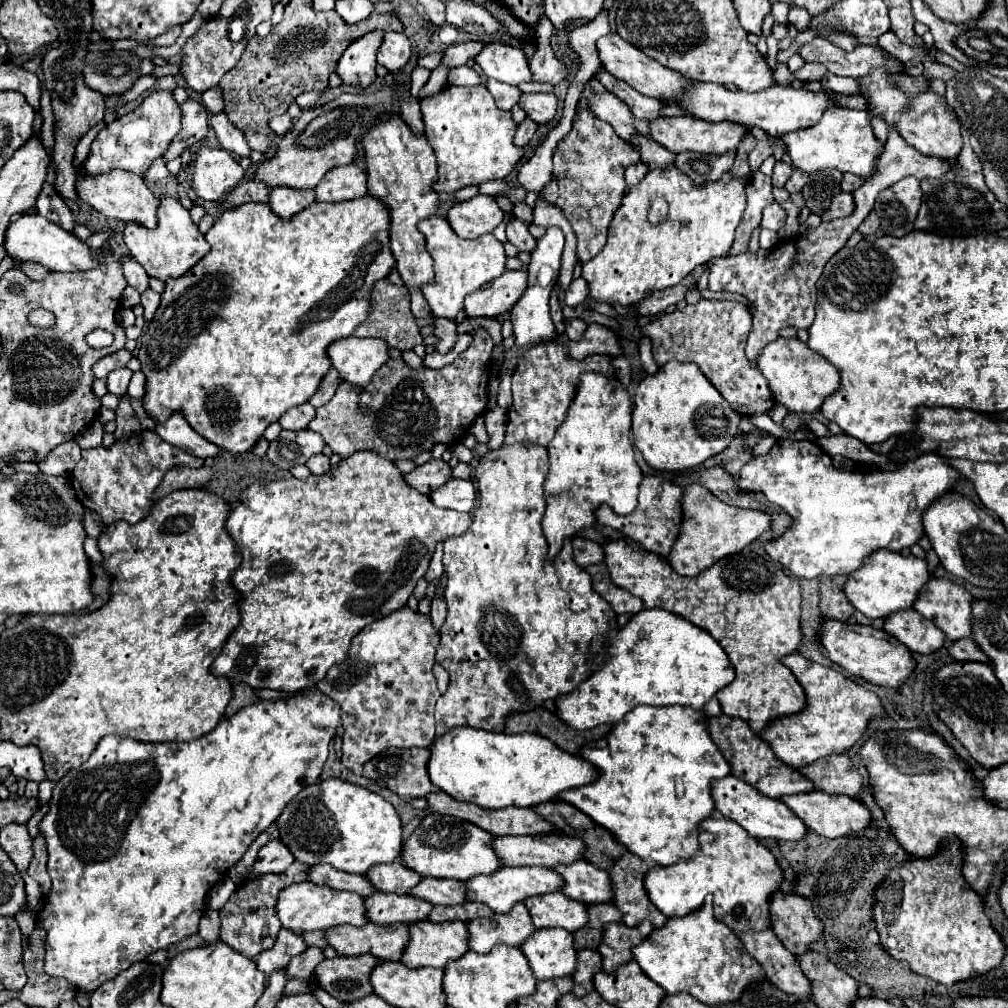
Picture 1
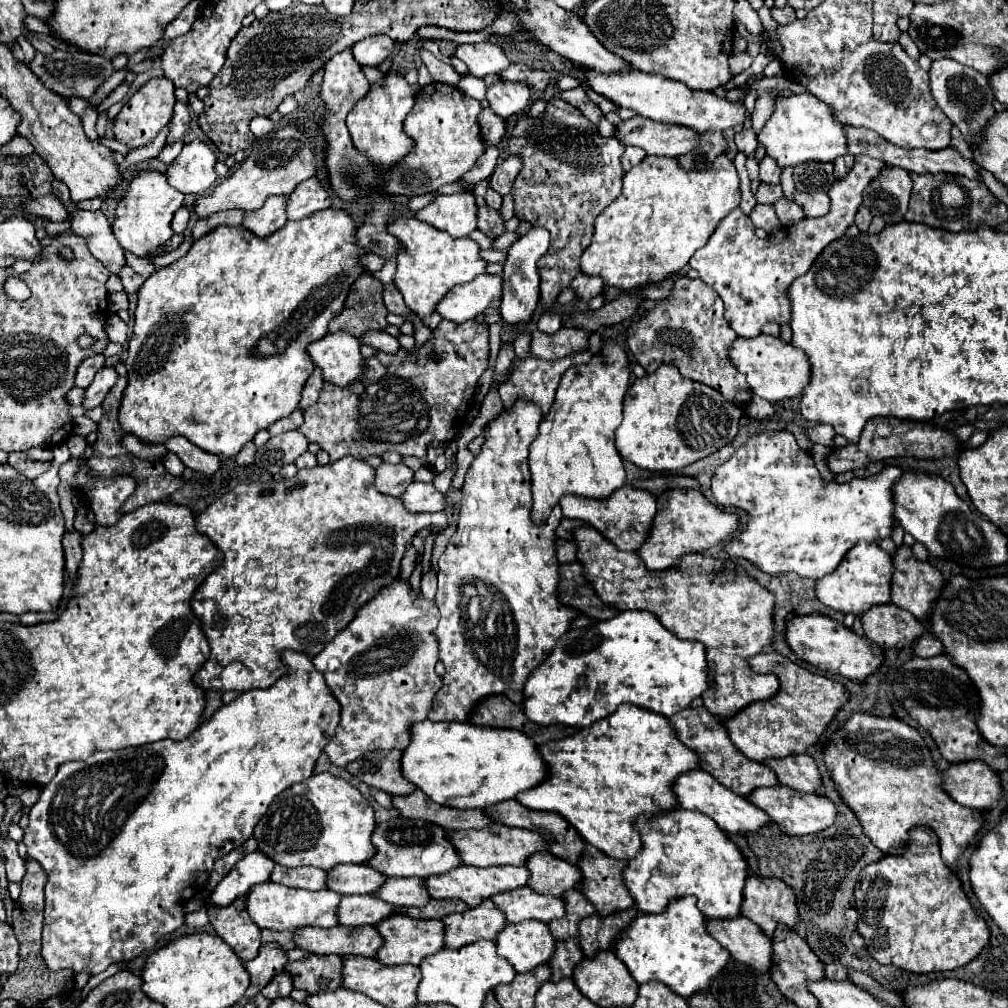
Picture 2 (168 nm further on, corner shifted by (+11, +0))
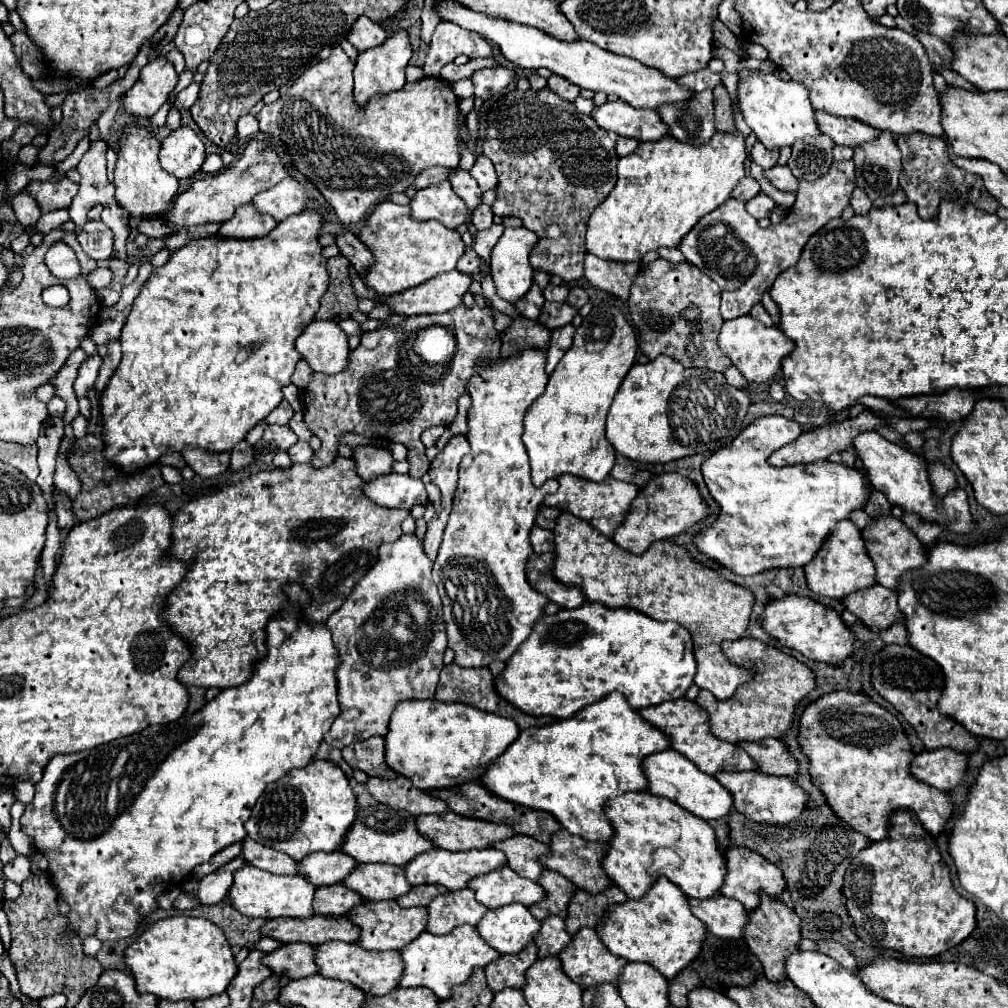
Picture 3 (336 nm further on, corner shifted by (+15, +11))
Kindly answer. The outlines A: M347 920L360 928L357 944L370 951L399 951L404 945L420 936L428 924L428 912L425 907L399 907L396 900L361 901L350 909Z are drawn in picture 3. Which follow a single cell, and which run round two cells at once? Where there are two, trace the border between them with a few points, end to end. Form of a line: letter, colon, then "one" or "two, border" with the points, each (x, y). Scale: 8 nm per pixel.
A: one

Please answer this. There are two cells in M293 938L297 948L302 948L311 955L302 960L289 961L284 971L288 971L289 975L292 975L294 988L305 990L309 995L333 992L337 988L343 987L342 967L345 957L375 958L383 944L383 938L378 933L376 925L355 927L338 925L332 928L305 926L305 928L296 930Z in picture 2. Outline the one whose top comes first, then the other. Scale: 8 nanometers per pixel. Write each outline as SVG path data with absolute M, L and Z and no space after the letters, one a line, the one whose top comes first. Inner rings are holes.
M338 925L332 928L305 926L296 930L293 938L297 948L311 954L337 954L342 957L375 958L383 944L383 938L376 925Z
M311 954L306 958L298 961L289 961L284 968L292 975L294 988L305 990L309 995L320 994L320 992L333 992L337 988L343 987L342 967L345 957L330 955Z

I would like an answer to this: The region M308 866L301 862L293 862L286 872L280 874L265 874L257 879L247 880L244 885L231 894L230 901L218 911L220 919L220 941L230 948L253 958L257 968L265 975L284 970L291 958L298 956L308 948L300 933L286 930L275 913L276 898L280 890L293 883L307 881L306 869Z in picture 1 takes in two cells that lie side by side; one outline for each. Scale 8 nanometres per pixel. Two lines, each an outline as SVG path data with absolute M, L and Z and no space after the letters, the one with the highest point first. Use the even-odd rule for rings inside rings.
M293 862L286 872L261 875L257 879L247 880L244 885L238 887L238 890L231 894L230 901L218 911L221 924L220 941L247 958L254 958L261 952L273 948L278 932L282 929L275 913L276 898L280 890L287 886L307 881L307 867L301 862Z
M282 928L275 939L273 948L261 952L254 961L260 972L271 975L273 972L284 970L291 958L298 956L308 948L300 933Z

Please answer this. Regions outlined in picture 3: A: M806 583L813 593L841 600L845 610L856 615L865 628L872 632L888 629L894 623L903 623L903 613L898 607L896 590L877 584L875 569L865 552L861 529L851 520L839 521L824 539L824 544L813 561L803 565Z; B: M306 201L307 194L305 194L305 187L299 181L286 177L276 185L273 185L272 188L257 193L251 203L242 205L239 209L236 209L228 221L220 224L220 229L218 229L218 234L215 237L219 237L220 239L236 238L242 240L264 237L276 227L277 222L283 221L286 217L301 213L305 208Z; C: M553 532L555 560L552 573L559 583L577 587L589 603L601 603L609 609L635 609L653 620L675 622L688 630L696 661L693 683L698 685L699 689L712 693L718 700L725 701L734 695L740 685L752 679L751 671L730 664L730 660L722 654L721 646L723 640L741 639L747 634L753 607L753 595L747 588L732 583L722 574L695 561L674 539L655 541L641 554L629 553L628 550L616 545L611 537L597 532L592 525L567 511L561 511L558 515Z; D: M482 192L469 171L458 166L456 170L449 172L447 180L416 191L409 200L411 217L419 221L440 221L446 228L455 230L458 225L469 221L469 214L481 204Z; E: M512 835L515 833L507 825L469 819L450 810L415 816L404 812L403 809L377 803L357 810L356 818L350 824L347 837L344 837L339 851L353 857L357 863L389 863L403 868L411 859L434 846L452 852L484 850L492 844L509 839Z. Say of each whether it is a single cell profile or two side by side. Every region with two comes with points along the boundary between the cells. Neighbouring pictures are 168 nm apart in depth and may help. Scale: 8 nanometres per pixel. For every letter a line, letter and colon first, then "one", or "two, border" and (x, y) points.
A: two, border (876, 584), (874, 583), (869, 587), (850, 592), (840, 599)
B: two, border (251, 203), (257, 212), (269, 215), (277, 221)
C: one
D: two, border (446, 180), (459, 196), (470, 212)
E: two, border (415, 816), (415, 826), (434, 845)

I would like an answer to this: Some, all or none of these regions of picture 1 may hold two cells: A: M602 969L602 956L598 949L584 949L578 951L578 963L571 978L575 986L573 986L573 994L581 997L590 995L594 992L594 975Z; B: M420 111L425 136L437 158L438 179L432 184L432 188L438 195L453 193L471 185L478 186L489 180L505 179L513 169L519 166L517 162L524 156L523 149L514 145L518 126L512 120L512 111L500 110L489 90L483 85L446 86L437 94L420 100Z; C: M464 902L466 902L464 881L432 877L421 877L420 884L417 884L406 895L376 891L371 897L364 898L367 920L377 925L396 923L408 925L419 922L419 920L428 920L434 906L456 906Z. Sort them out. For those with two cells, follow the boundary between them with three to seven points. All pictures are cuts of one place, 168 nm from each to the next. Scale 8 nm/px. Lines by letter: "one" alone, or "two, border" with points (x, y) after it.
A: one
B: one
C: two, border (408, 894), (424, 899), (434, 905)

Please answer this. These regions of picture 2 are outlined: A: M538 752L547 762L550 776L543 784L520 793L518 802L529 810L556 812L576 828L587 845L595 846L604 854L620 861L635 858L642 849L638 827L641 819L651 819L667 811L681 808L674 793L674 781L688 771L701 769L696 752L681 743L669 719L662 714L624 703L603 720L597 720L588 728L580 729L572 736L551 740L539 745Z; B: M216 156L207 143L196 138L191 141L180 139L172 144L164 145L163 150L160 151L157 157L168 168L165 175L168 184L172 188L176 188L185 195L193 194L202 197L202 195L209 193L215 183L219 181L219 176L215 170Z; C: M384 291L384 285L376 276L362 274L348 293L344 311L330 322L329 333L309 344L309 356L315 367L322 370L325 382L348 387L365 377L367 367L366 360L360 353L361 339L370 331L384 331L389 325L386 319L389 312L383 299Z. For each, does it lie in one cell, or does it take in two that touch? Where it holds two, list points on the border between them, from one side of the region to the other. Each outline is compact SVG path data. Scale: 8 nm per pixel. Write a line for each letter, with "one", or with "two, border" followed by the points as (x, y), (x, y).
A: one
B: two, border (185, 140), (177, 156), (167, 166)
C: two, border (329, 333), (342, 330), (360, 341)

